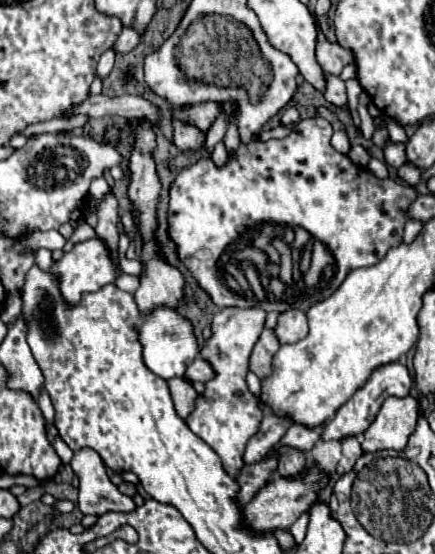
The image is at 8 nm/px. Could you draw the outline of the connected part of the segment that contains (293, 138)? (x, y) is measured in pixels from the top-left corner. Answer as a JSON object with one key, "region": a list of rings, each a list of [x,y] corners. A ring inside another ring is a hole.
{"region":[[[316,116],[310,120],[300,120],[286,138],[282,140],[258,140],[254,138],[248,144],[240,144],[236,154],[230,154],[224,166],[216,166],[212,158],[200,158],[198,162],[182,168],[174,182],[170,184],[170,202],[168,202],[168,238],[176,244],[178,258],[184,262],[184,266],[190,270],[190,274],[196,278],[198,286],[212,298],[212,302],[218,308],[226,306],[238,306],[238,308],[262,308],[266,312],[282,312],[288,308],[296,308],[306,312],[314,302],[320,302],[322,298],[328,298],[332,292],[338,290],[338,286],[344,282],[350,270],[372,266],[380,262],[386,252],[402,242],[404,224],[408,218],[408,208],[418,196],[410,186],[402,186],[394,182],[392,178],[376,178],[366,168],[358,168],[348,156],[336,152],[330,144],[334,130],[328,120]],[[260,222],[274,222],[274,224],[286,224],[290,228],[302,226],[306,228],[316,240],[320,240],[328,252],[334,256],[336,272],[332,280],[322,282],[310,282],[310,286],[302,292],[292,294],[292,302],[288,300],[248,300],[232,292],[220,278],[214,264],[214,256],[220,256],[226,246],[236,242],[238,234],[246,230],[246,226],[260,224]]]}

